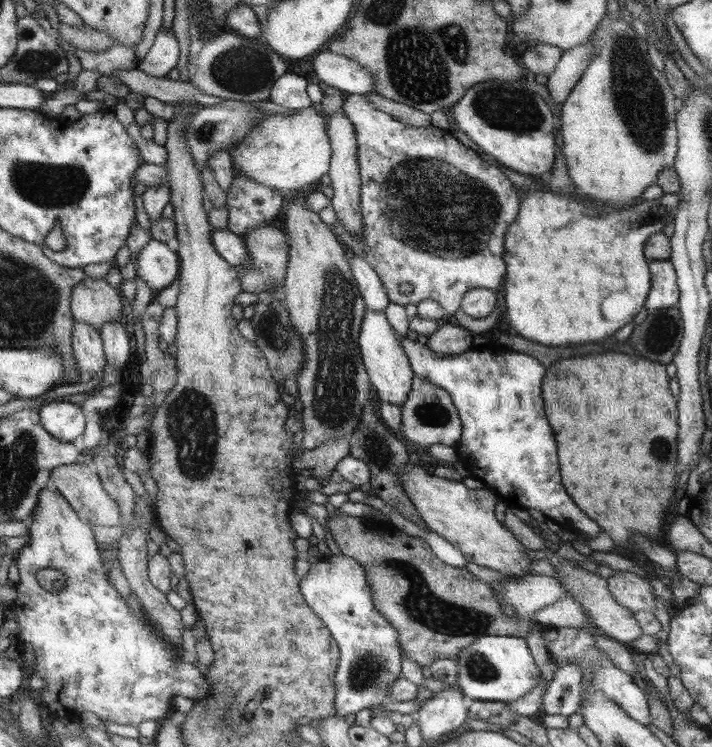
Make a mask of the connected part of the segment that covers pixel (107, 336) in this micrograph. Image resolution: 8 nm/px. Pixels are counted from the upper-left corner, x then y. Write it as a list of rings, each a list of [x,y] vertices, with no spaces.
[[[121,321],[107,322],[99,329],[99,334],[103,342],[106,362],[110,366],[126,368],[132,352],[132,346],[130,346],[132,340]]]

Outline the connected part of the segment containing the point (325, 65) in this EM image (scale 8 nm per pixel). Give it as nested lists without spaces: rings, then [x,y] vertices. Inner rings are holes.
[[[320,52],[314,58],[314,72],[322,83],[337,88],[343,94],[369,94],[374,91],[374,78],[372,74],[368,74],[369,70],[362,67],[356,60],[346,58],[346,56],[332,52]]]

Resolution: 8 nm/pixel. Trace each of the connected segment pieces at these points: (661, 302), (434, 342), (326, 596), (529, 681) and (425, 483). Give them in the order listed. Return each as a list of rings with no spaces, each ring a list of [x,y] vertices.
[[[652,260],[651,292],[648,294],[644,308],[672,308],[678,304],[678,274],[670,260]]]
[[[449,320],[428,336],[426,345],[440,355],[459,355],[474,347],[471,332]]]
[[[332,555],[329,560],[320,560],[316,564],[311,564],[310,571],[299,580],[299,585],[307,604],[322,618],[339,645],[339,669],[335,676],[336,715],[345,717],[347,714],[356,714],[364,708],[369,708],[373,714],[390,718],[397,728],[404,728],[404,730],[410,728],[416,719],[415,715],[401,714],[382,708],[382,704],[388,702],[388,686],[402,678],[404,652],[399,644],[399,631],[373,604],[371,586],[368,584],[364,568],[354,558]]]
[[[482,636],[464,647],[457,659],[456,686],[462,690],[468,702],[476,700],[514,701],[536,688],[540,671],[534,663],[524,637]]]
[[[408,462],[398,474],[402,487],[431,532],[456,546],[466,561],[495,570],[509,577],[524,577],[532,566],[532,558],[516,536],[494,515],[499,497],[489,488],[470,489],[463,481],[454,481],[429,474],[419,465]]]

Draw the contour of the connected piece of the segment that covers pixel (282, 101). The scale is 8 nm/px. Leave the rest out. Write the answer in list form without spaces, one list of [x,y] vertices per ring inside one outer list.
[[[287,72],[276,80],[268,101],[293,111],[309,108],[313,103],[307,94],[308,85],[304,76]]]

